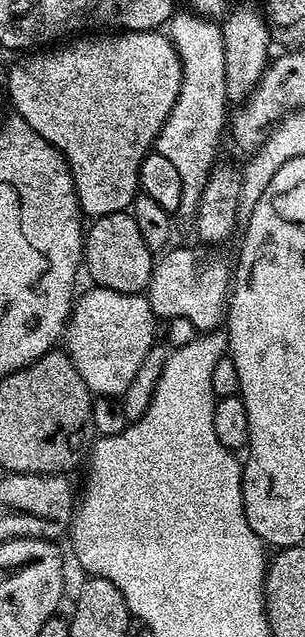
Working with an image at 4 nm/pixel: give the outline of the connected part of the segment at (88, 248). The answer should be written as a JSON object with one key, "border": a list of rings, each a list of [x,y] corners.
{"border":[[[132,212],[103,215],[90,225],[83,237],[83,265],[93,276],[92,284],[120,293],[144,294],[152,277],[155,254],[143,243]]]}

